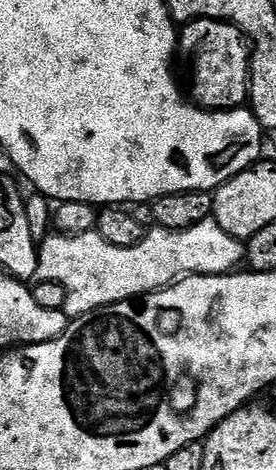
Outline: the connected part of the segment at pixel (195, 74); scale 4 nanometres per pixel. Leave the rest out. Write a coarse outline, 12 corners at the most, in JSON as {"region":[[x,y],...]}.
{"region":[[239,26],[181,27],[190,94],[203,110],[245,107],[251,43]]}

